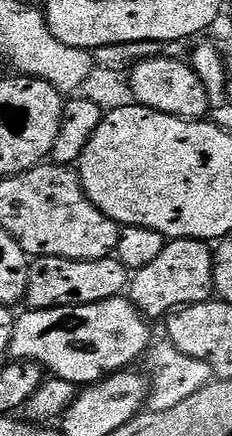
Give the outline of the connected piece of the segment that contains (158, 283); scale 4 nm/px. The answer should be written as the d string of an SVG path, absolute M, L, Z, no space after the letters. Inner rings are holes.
M173 239L165 242L162 257L131 276L132 304L144 314L145 319L155 321L160 318L163 320L181 307L209 302L216 290L212 252L213 248L199 239Z

